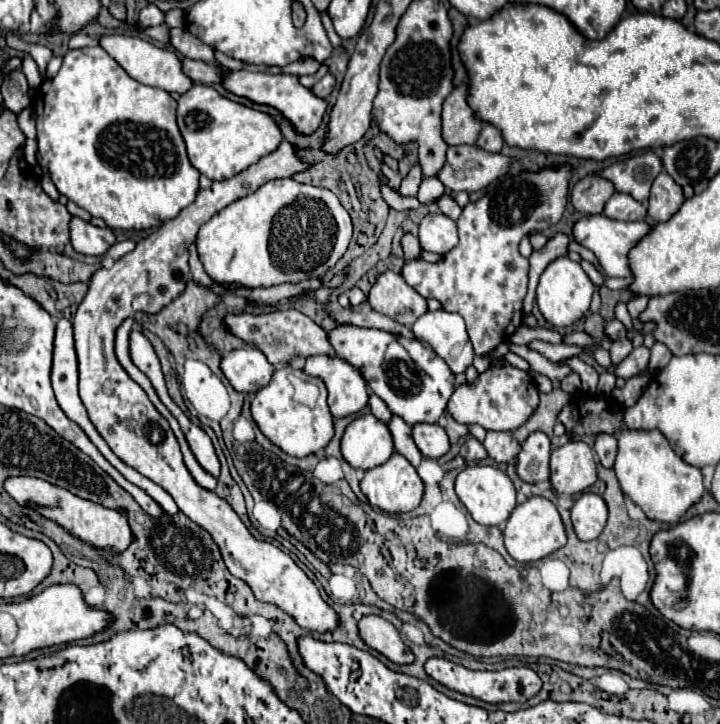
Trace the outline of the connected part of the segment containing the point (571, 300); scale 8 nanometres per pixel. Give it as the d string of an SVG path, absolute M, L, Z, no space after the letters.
M566 256L566 258L554 260L544 270L544 274L540 276L540 284L538 284L538 290L536 290L536 302L538 302L540 312L544 314L544 318L552 326L566 328L566 326L572 326L576 320L580 320L588 314L592 294L594 294L594 284L588 278L588 274L582 270L582 266L578 262L572 262Z

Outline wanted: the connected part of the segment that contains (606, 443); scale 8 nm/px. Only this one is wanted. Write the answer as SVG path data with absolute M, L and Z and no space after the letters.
M598 434L596 444L594 444L594 452L598 454L604 468L612 468L614 460L616 460L616 454L618 454L616 438L612 434Z

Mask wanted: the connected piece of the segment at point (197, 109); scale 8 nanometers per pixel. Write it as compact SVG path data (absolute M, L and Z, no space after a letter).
M194 84L186 94L180 96L178 126L192 166L210 180L228 180L240 174L248 166L256 164L262 156L274 152L284 140L280 126L270 114L228 100L206 84Z

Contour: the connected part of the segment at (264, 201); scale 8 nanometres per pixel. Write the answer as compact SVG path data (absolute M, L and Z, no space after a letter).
M290 178L270 180L256 192L240 198L220 210L198 232L198 256L208 276L216 282L240 284L246 288L270 288L282 282L304 282L310 278L324 278L324 274L344 256L352 238L352 222L346 208L338 202L336 194L326 188L300 184Z

